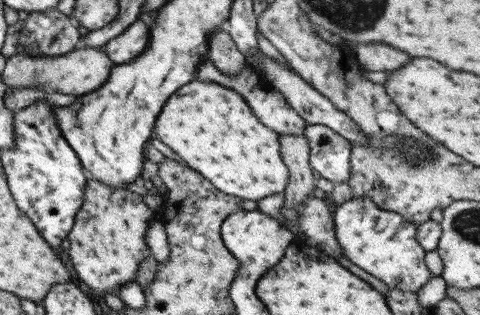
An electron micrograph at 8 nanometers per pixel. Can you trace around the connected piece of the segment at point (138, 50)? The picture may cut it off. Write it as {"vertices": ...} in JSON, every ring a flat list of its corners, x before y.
{"vertices":[[138,19,100,49,114,62,114,65,122,65,130,63,138,58,138,55,142,55,142,52,146,51,148,43,150,43,150,29,142,20]]}

